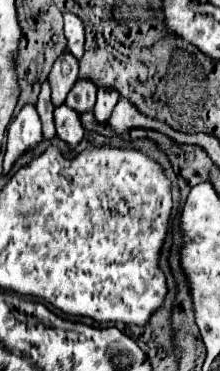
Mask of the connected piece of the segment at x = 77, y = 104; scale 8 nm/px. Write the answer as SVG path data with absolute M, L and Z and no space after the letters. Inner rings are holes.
M79 78L71 88L71 92L67 94L65 102L67 106L71 106L73 110L79 110L81 114L95 106L95 96L97 96L97 86L89 78Z

